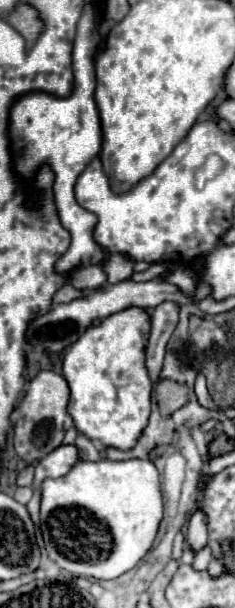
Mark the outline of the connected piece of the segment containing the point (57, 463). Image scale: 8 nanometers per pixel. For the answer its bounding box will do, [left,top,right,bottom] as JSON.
[34,445,80,485]

